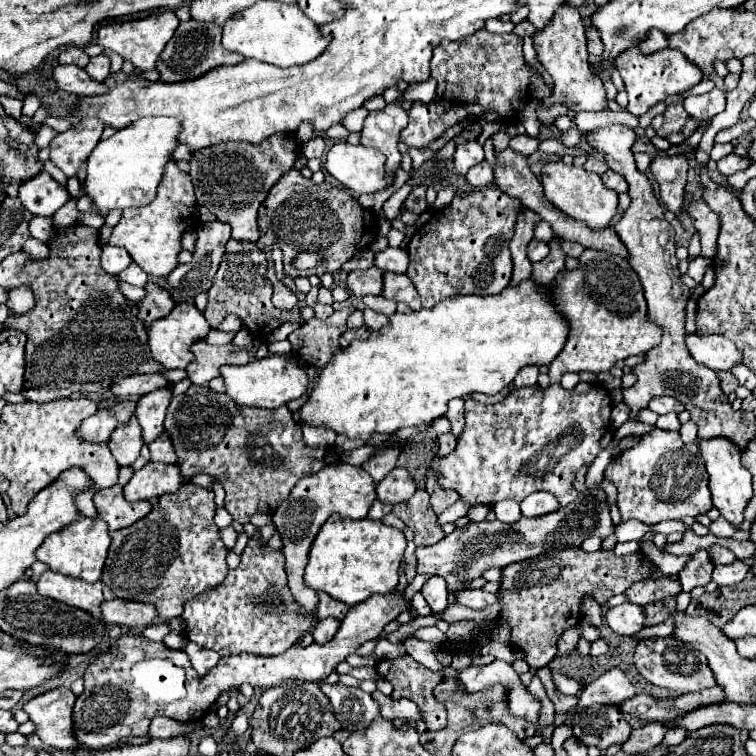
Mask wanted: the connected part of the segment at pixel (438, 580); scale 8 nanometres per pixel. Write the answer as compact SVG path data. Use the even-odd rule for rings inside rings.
M433 575L433 577L423 585L421 593L423 593L423 597L425 597L425 601L429 603L429 607L431 607L433 613L441 613L441 611L447 609L449 603L447 603L447 587L445 587L443 577Z

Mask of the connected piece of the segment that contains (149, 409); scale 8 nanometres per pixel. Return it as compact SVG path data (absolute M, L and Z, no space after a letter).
M171 387L149 393L137 403L135 417L141 425L141 435L143 435L145 445L155 441L165 431L163 421L165 421L165 411L167 411L169 401L171 401Z

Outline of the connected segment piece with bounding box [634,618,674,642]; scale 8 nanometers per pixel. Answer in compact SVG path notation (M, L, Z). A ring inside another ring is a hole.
M668 618L663 623L645 627L645 629L642 629L634 636L634 640L638 642L643 638L667 637L671 635L673 627L674 620L672 618Z

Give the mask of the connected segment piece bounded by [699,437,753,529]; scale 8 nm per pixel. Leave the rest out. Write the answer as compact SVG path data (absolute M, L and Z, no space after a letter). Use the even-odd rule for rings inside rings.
M719 437L719 439L707 439L699 441L701 455L705 459L705 467L709 473L709 489L713 495L713 505L721 511L721 515L735 527L743 523L743 511L753 497L753 487L751 487L751 473L741 465L741 451L731 445L731 441Z

